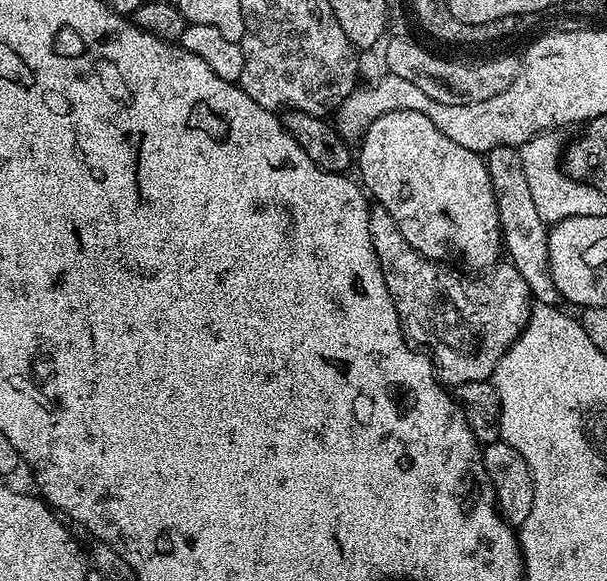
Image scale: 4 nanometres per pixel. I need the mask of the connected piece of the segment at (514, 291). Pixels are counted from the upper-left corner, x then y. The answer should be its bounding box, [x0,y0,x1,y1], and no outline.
[428,264,532,388]

